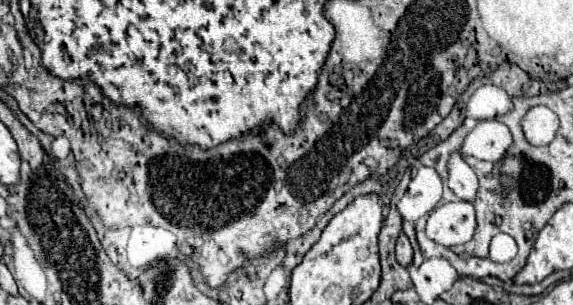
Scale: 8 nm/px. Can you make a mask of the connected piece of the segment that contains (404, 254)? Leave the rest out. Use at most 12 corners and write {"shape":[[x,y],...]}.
{"shape":[[404,233],[396,243],[396,259],[402,267],[412,263],[412,247]]}

